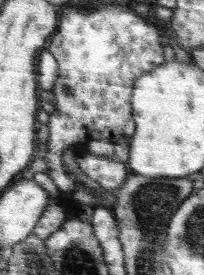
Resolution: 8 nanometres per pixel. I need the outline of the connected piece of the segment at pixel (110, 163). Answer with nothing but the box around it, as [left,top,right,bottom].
[77,152,129,189]

